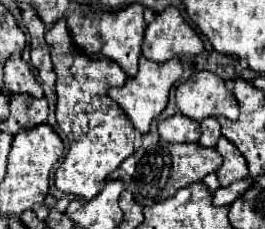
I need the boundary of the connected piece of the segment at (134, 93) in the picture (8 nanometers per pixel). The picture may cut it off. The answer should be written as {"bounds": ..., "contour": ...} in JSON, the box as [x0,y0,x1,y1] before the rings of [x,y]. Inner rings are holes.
{"bounds":[108,55,182,133],"contour":[[[140,55],[140,71],[136,77],[128,77],[126,83],[122,87],[112,87],[108,91],[108,95],[120,103],[120,107],[124,109],[124,113],[130,117],[132,125],[140,131],[140,133],[148,133],[150,123],[154,117],[158,117],[166,103],[168,103],[168,93],[170,87],[182,77],[182,63],[178,57],[172,57],[164,63],[156,63],[152,59],[144,59],[144,55]]]}

